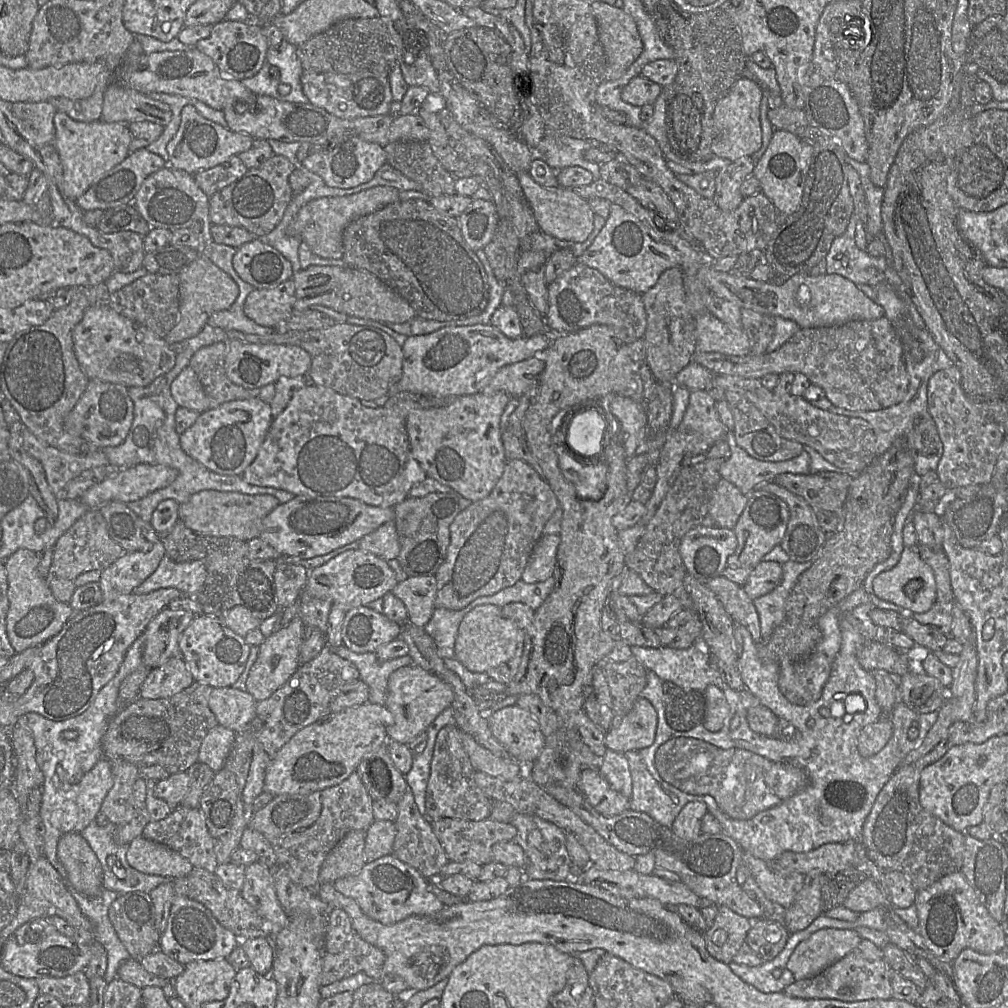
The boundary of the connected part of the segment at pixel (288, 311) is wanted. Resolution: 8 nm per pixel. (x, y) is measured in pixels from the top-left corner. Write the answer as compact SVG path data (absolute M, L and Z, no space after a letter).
M292 279L273 288L255 288L244 302L245 315L258 325L278 329L293 313L295 284Z

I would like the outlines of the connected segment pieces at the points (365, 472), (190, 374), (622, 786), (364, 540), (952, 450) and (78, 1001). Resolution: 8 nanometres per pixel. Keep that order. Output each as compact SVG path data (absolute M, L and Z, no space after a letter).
M308 383L298 390L289 401L283 412L273 419L267 435L261 444L254 461L244 470L241 477L254 486L272 487L293 493L295 496L310 497L350 497L368 505L377 507L395 507L409 496L410 489L427 478L426 472L412 456L410 440L406 431L406 419L383 407L369 408L361 404L357 398L342 395L331 388Z
M187 366L172 381L170 392L179 407L203 413L209 409L203 387L194 370Z
M607 749L605 755L598 760L598 770L613 790L627 798L631 797L632 779L624 753Z
M395 520L384 523L359 539L359 549L370 552L385 561L397 558L400 543Z
M956 366L934 373L928 382L928 411L934 420L943 445L943 454L936 469L938 481L947 490L967 485L983 485L991 481L1004 432L985 419L966 397L961 374Z
M84 971L64 977L44 977L37 979L40 994L56 998L64 1007L89 1004L90 985Z

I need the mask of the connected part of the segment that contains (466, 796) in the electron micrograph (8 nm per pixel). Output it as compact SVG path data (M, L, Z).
M448 724L438 732L430 766L425 805L429 820L453 818L480 821L490 817L492 800L476 785L475 769L461 741L461 729Z

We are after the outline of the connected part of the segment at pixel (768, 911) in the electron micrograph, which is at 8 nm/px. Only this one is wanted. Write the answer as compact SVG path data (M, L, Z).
M559 786L541 787L560 804L569 808L585 823L598 832L609 844L629 856L653 853L655 868L676 873L683 884L704 903L726 906L750 920L783 920L786 908L768 899L760 889L750 870L742 863L743 850L726 834L700 834L693 840L676 836L672 829L656 822L644 812L626 810L615 816L603 816L585 799L578 789Z

